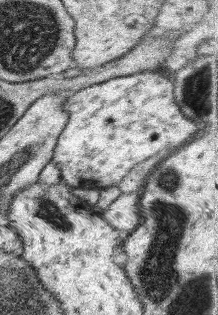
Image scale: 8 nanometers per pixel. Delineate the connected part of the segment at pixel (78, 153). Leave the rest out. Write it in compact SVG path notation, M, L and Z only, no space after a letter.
M157 70L115 77L82 88L69 94L63 107L69 113L69 120L58 136L51 161L59 168L60 178L73 189L81 187L103 190L117 186L135 165L156 158L155 154L161 150L173 152L191 140L197 128L201 128L183 114L174 98L174 83Z

